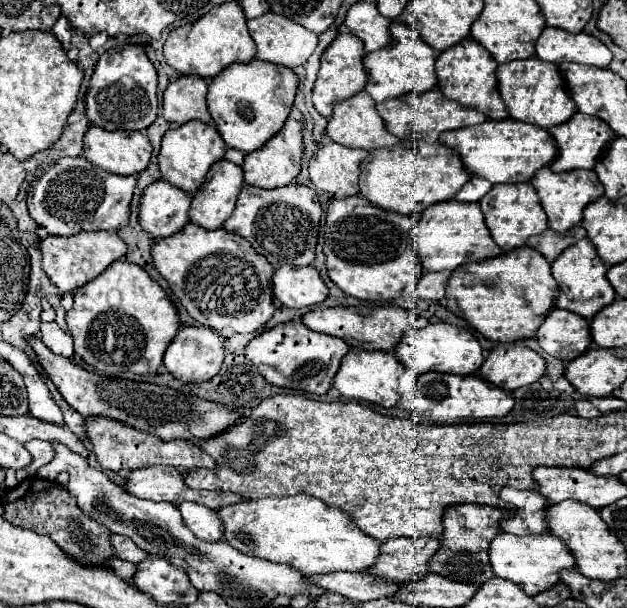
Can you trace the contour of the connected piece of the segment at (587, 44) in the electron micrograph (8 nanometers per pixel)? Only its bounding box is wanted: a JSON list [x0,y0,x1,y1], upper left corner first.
[535,27,611,67]

